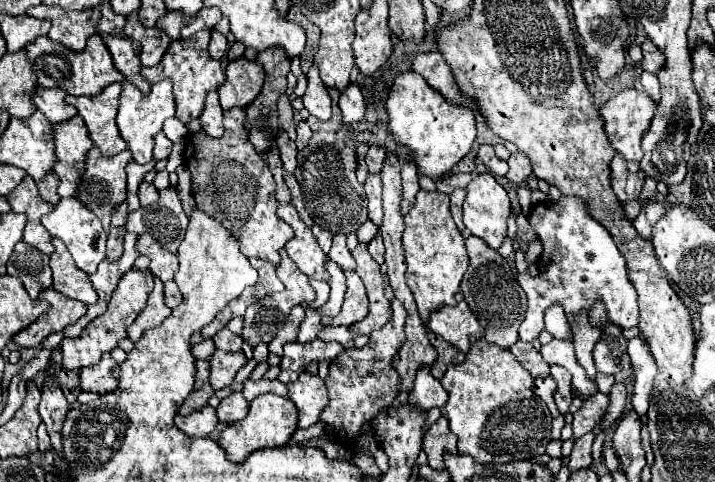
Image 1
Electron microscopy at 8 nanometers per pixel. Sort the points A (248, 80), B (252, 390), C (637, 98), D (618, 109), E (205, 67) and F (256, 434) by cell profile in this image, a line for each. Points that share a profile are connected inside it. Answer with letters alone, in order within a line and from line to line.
A
B
C D
E
F

